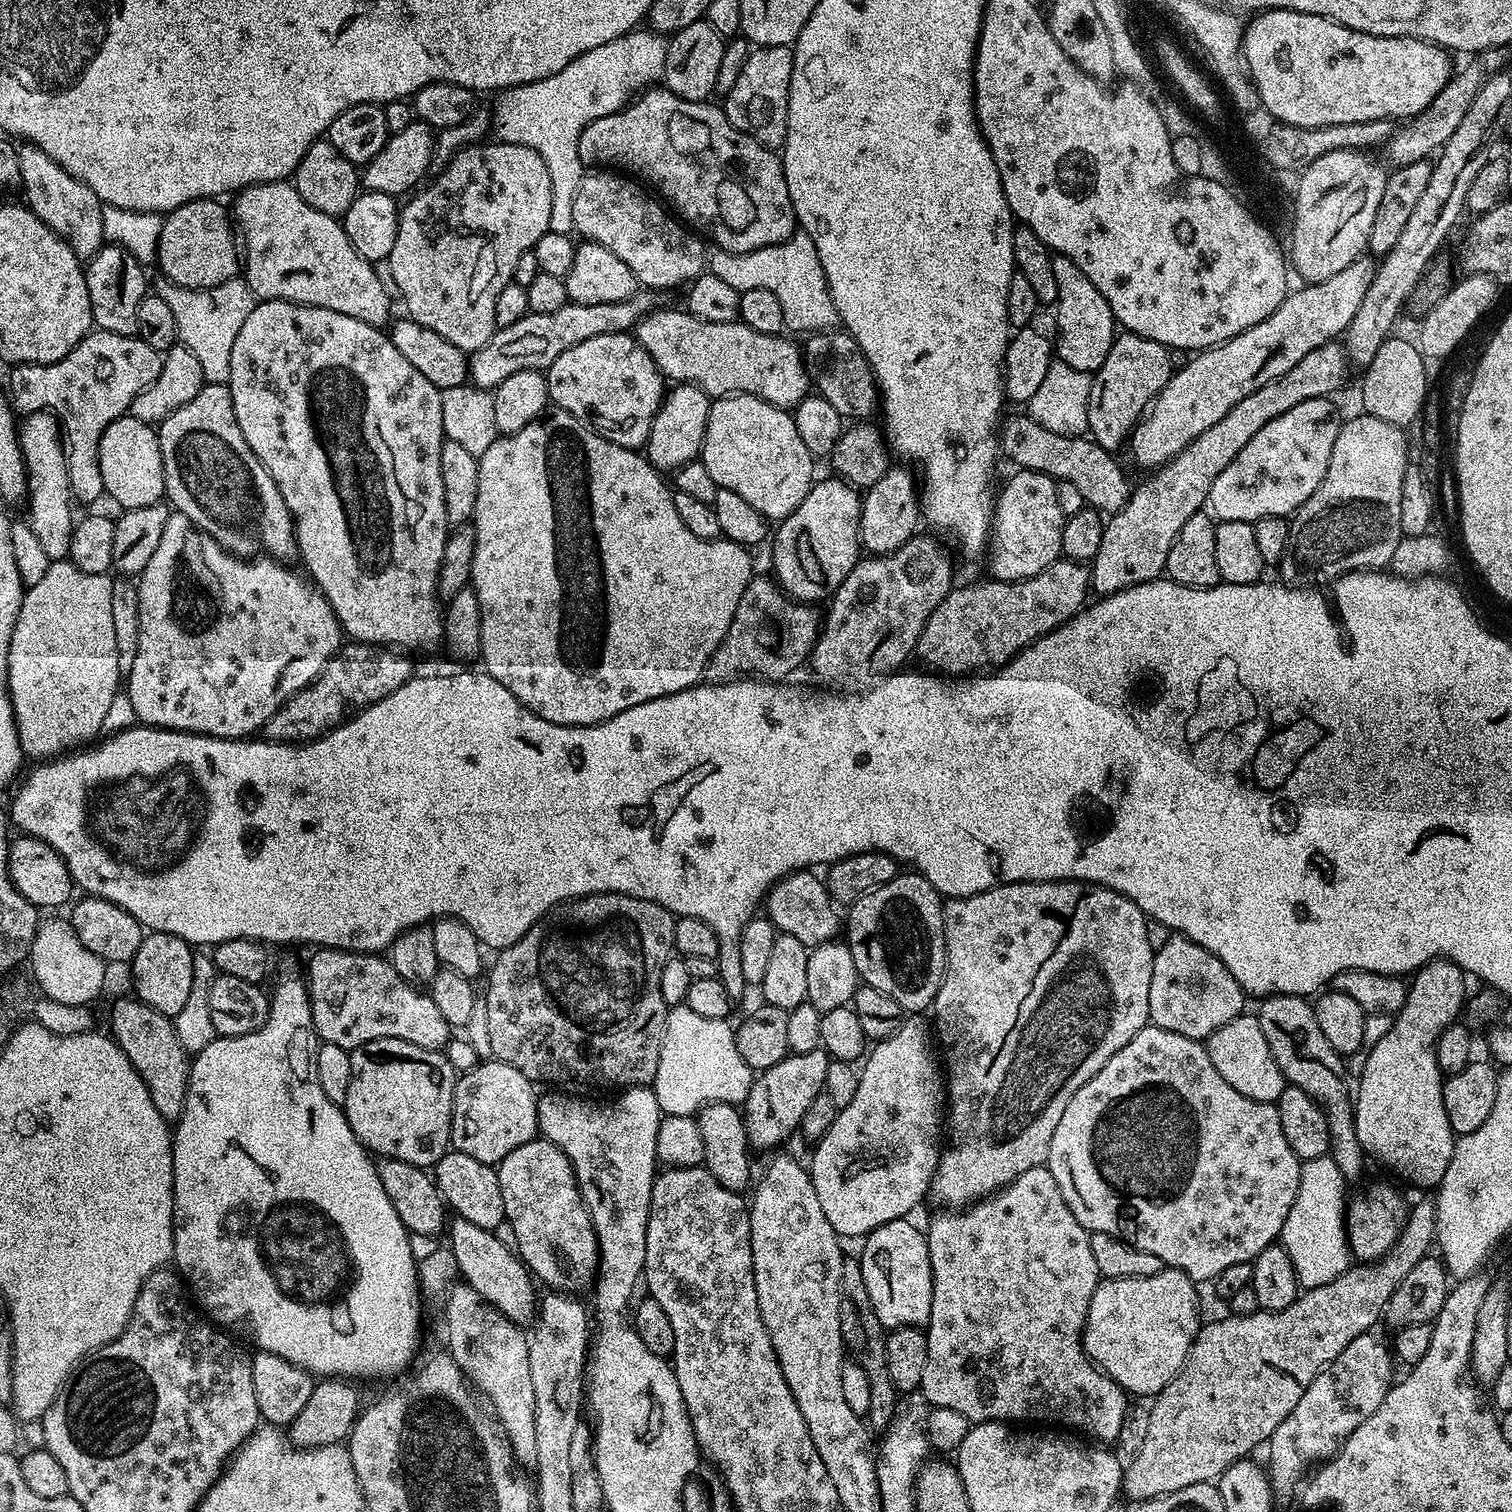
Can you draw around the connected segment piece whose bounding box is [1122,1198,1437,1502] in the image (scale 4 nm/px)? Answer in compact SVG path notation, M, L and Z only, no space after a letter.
M1432 1198L1420 1200L1417 1204L1413 1203L1411 1205L1408 1221L1404 1224L1404 1230L1396 1247L1388 1255L1383 1256L1381 1260L1360 1262L1355 1266L1349 1266L1342 1275L1334 1278L1334 1282L1326 1282L1326 1286L1318 1286L1317 1288L1301 1291L1294 1303L1286 1306L1286 1310L1278 1310L1277 1312L1261 1310L1249 1316L1233 1316L1228 1314L1225 1315L1225 1320L1212 1320L1209 1324L1207 1321L1192 1339L1188 1357L1183 1366L1178 1370L1178 1374L1161 1392L1157 1392L1151 1401L1151 1404L1153 1403L1152 1409L1148 1412L1148 1425L1144 1428L1144 1437L1140 1440L1140 1449L1137 1450L1136 1457L1129 1464L1127 1461L1126 1467L1122 1472L1123 1495L1125 1497L1128 1495L1132 1502L1143 1502L1153 1500L1159 1496L1165 1496L1174 1490L1186 1490L1186 1486L1211 1484L1219 1481L1220 1475L1234 1462L1251 1457L1253 1455L1252 1451L1259 1444L1261 1447L1271 1438L1274 1430L1278 1430L1278 1426L1282 1426L1282 1421L1286 1419L1286 1414L1290 1414L1290 1410L1294 1410L1294 1406L1298 1406L1298 1398L1302 1398L1302 1394L1306 1394L1306 1386L1310 1386L1310 1382L1314 1382L1314 1378L1318 1378L1318 1374L1322 1369L1330 1362L1334 1362L1334 1358L1338 1358L1338 1354L1342 1354L1342 1350L1346 1350L1346 1346L1350 1346L1350 1342L1354 1342L1354 1338L1371 1333L1375 1329L1372 1327L1379 1320L1382 1320L1388 1307L1388 1299L1394 1294L1394 1290L1398 1290L1402 1278L1406 1278L1406 1274L1410 1274L1410 1270L1414 1270L1414 1266L1418 1266L1418 1262L1433 1251L1436 1243L1436 1201Z

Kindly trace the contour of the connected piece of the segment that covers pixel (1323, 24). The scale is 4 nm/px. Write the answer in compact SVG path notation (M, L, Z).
M1270 8L1261 11L1247 21L1244 29L1242 55L1248 77L1252 79L1252 84L1256 87L1256 92L1260 96L1263 111L1268 111L1273 116L1273 121L1296 127L1325 127L1334 123L1370 122L1371 120L1386 118L1400 122L1405 118L1417 116L1419 112L1426 110L1426 106L1430 106L1430 102L1434 102L1434 98L1438 98L1438 94L1446 86L1448 79L1454 75L1454 67L1452 68L1451 60L1453 57L1450 55L1449 49L1440 48L1436 44L1431 44L1418 38L1406 38L1405 36L1394 38L1393 36L1362 34L1358 30L1350 30L1333 20L1327 20L1314 14L1302 14L1294 10L1286 10L1285 8Z

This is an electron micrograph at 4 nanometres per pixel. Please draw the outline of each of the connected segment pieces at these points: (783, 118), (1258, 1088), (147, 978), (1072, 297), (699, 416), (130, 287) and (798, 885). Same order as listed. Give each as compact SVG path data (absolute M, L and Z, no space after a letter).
M788 46L753 47L738 74L738 82L723 97L726 118L735 128L773 150L784 147L788 129L788 95L794 70L793 49Z
M1242 1014L1226 1026L1214 1030L1206 1041L1210 1054L1210 1062L1238 1090L1238 1094L1246 1094L1246 1098L1254 1098L1254 1102L1273 1103L1282 1094L1286 1081L1282 1070L1278 1070L1278 1062L1274 1062L1274 1054L1270 1054L1270 1046L1266 1042L1266 1034L1262 1034L1259 1015Z
M149 931L145 935L138 954L130 962L132 988L135 999L158 1010L162 1015L176 1018L184 1012L194 986L193 945L169 932Z
M1053 255L1054 282L1058 282L1058 294L1054 311L1056 311L1056 336L1054 335L1054 352L1066 366L1074 366L1074 370L1082 370L1095 374L1102 362L1106 362L1106 354L1110 354L1110 346L1118 335L1118 325L1110 310L1110 302L1102 298L1102 290L1070 262L1070 258Z
M676 382L665 391L658 414L654 414L652 419L646 445L646 455L653 468L668 474L699 457L711 405L712 400L708 393L701 390L697 384Z
M105 243L104 247L87 261L84 277L90 290L92 323L99 331L113 332L123 336L136 335L138 302L146 295L144 288L145 269L126 250L116 244Z
M797 870L788 876L783 876L781 880L777 880L768 890L766 897L766 915L771 920L772 925L776 928L777 933L793 936L798 938L798 942L809 946L818 944L826 944L837 939L836 936L842 932L842 916L838 911L837 905L834 903L831 896L828 895L828 885L823 879L820 880L815 876L815 871L812 870Z

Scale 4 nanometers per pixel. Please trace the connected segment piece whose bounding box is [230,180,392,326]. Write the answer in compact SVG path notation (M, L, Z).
M275 180L269 184L252 184L249 188L240 189L235 200L236 205L231 205L230 212L234 217L235 227L242 237L242 279L244 283L248 285L249 290L252 291L253 297L255 297L257 301L292 300L295 304L309 304L310 306L318 306L319 308L338 310L342 314L350 314L354 318L358 318L367 324L384 326L384 323L386 323L385 325L389 323L388 307L392 304L391 298L388 297L389 285L387 283L384 285L383 282L380 281L379 274L372 269L375 268L373 261L362 258L362 254L358 254L358 250L354 250L350 238L346 238L343 223L341 223L337 217L327 216L326 214L322 214L322 210L314 210L310 207L302 198L302 194L298 194L295 183Z

